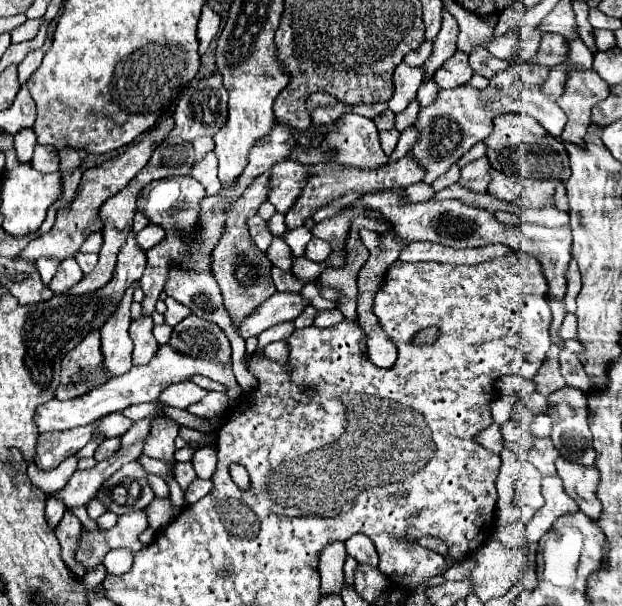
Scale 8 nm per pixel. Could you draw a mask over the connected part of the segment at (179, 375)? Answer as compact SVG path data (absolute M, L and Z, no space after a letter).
M162 345L160 351L158 351L158 357L152 361L152 365L132 367L122 377L114 377L114 379L106 381L104 385L92 389L90 393L86 393L86 395L82 395L78 399L68 399L68 401L52 399L52 401L40 405L38 413L36 413L36 425L38 425L40 433L42 431L44 433L46 431L66 431L66 429L74 429L74 427L80 427L80 425L88 425L94 419L100 419L100 417L104 417L108 413L114 413L114 411L122 411L122 409L126 409L130 405L154 402L166 387L170 387L174 383L180 383L180 381L188 381L192 375L204 375L204 377L210 377L212 381L224 383L230 389L228 391L230 405L234 401L238 401L238 397L244 393L244 391L240 391L240 387L238 387L238 383L234 379L232 361L226 363L226 365L220 363L218 359L206 361L206 359L200 359L200 357L194 357L194 355L180 353L170 345Z

